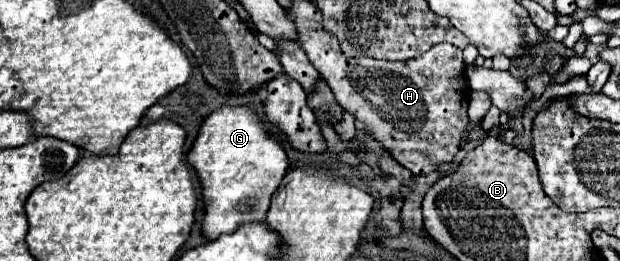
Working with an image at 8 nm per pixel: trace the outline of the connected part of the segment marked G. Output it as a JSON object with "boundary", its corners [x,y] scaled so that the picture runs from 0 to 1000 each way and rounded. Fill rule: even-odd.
{"boundary":[[[360,402],[344,425],[327,464],[302,617],[315,640],[324,686],[331,770],[327,900],[334,916],[376,893],[382,862],[395,847],[424,847],[437,747],[447,732],[466,648],[453,533],[424,494],[418,441],[402,402]]]}

